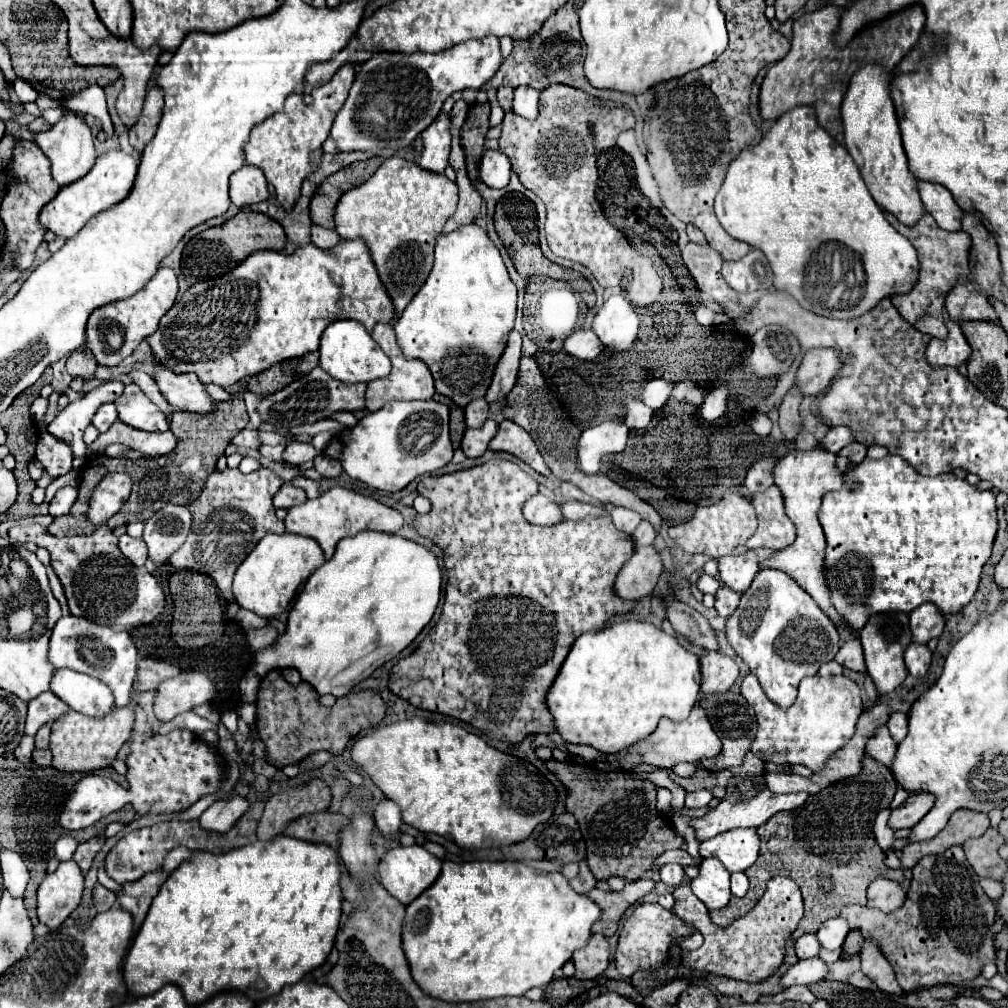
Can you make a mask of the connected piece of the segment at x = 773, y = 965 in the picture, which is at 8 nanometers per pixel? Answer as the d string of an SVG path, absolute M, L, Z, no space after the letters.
M773 877L767 883L763 897L753 907L753 911L733 921L731 927L727 929L721 929L709 921L707 907L693 895L689 885L679 885L673 891L673 897L675 897L673 911L677 913L677 917L693 923L695 929L705 937L705 943L699 949L683 953L683 965L697 971L725 975L729 979L739 979L749 983L759 983L767 979L783 963L785 939L793 933L799 919L803 917L801 891L787 877Z

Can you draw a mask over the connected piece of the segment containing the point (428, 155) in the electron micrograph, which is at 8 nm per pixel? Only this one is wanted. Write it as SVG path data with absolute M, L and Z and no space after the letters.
M439 113L437 119L419 135L417 145L421 147L415 163L431 173L443 173L447 167L451 139L449 139L449 115Z

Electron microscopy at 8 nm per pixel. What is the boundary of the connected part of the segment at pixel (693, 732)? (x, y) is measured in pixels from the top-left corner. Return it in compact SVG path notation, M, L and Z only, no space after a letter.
M695 707L691 711L691 715L683 721L683 723L673 723L669 719L661 719L657 729L637 741L635 745L627 747L625 751L621 753L615 753L615 755L607 755L607 759L611 763L617 763L621 769L629 771L633 769L635 765L641 765L641 763L647 763L647 765L655 765L655 767L661 767L661 769L671 769L673 765L681 763L681 761L701 761L705 757L713 757L713 755L719 755L721 751L721 741L717 737L717 733L713 731L713 727L709 725L709 719L705 719L705 713L701 707Z

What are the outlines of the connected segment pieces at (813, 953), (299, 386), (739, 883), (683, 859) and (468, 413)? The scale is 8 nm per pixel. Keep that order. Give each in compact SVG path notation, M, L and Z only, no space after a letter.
M801 935L795 941L795 953L799 959L809 959L809 957L817 957L821 945L817 943L815 935Z
M315 367L311 373L293 381L289 387L263 397L257 407L259 407L259 415L267 423L291 429L291 427L303 425L303 423L321 421L335 411L351 411L351 413L363 411L365 409L365 389L367 389L365 383L347 385L347 383L341 383L341 381L333 379L331 375L327 375L321 367Z
M733 873L731 875L731 893L735 897L743 897L747 893L747 885L749 885L749 881L747 881L745 873Z
M673 849L673 851L667 851L667 853L663 853L655 863L653 863L653 869L659 869L659 867L663 867L665 863L679 863L679 865L683 865L683 867L687 867L687 865L693 865L695 861L689 857L689 853L685 851L685 849Z
M475 399L473 403L469 403L469 407L465 409L465 421L467 427L481 427L487 419L489 413L489 403L485 399Z

